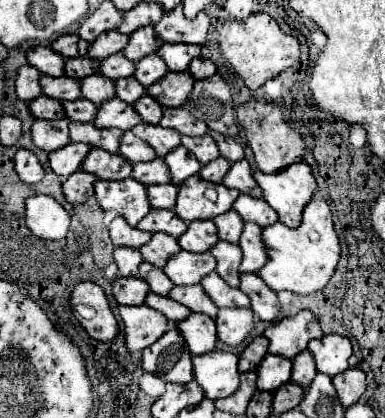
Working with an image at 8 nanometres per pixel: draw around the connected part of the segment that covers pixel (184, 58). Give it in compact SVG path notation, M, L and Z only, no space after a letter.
M164 44L158 54L164 58L168 70L184 72L188 70L194 58L202 56L202 46L188 46L188 44Z

